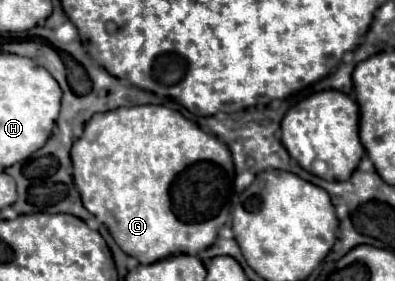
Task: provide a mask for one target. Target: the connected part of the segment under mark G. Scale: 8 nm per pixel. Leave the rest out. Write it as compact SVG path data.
M133 105L93 115L83 137L75 141L71 159L85 209L103 221L117 245L139 263L147 265L181 253L197 255L213 245L217 231L229 219L227 203L235 179L229 147L165 105Z

